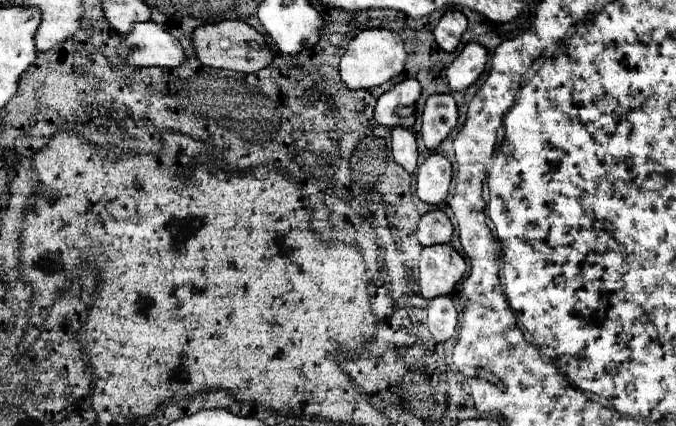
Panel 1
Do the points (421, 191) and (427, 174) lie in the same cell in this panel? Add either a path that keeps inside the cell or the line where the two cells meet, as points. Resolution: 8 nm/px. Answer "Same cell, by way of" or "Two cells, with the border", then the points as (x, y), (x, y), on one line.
Same cell, by way of (424, 183)

